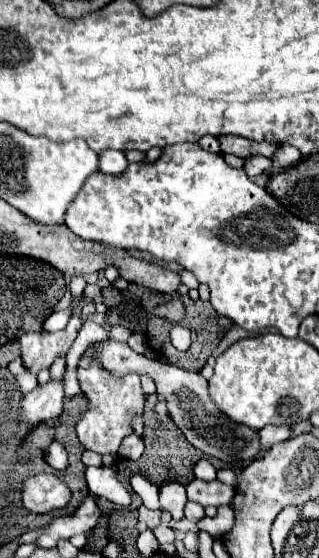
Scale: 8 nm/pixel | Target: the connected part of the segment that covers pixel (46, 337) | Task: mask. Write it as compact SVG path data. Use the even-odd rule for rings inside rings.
M82 297L64 330L60 330L60 332L30 332L30 334L24 334L20 338L22 360L30 372L38 374L40 370L50 368L58 356L64 356L70 350L72 342L78 336L78 330L82 327L82 322L80 322L81 309L91 302L89 297Z

